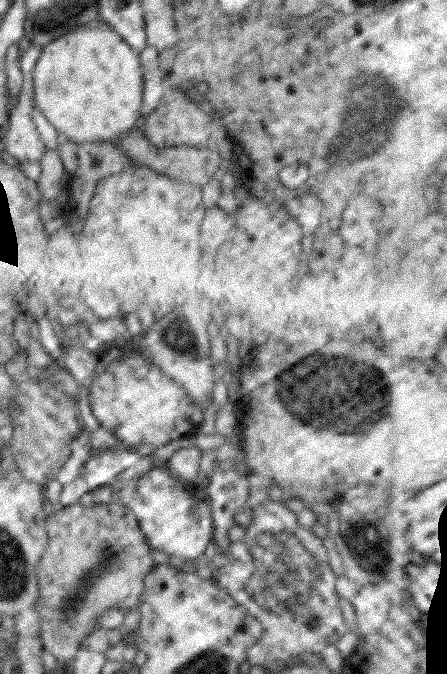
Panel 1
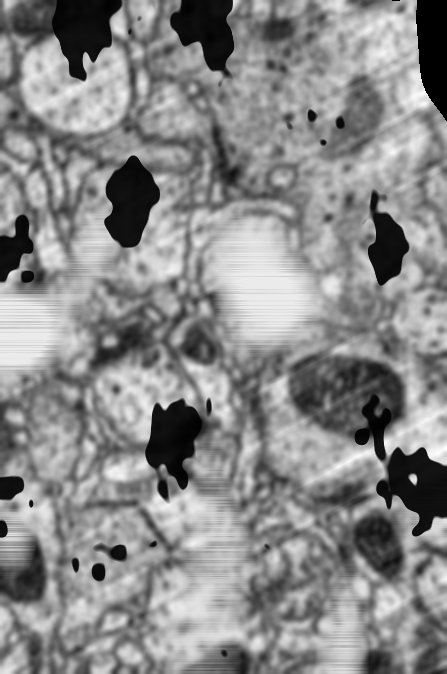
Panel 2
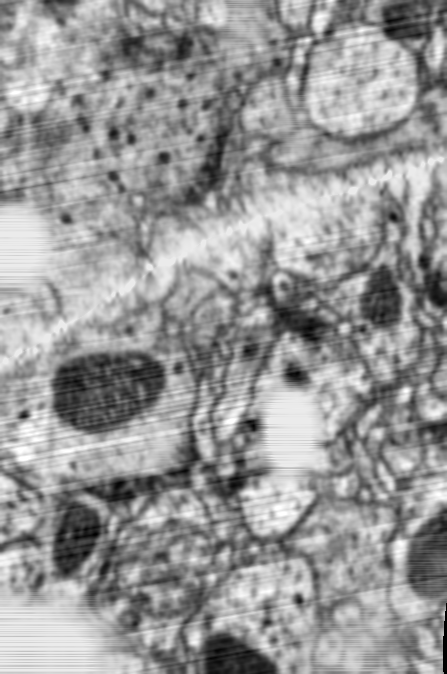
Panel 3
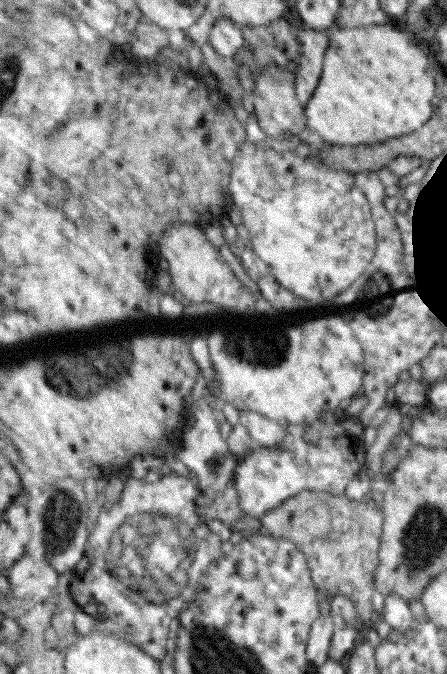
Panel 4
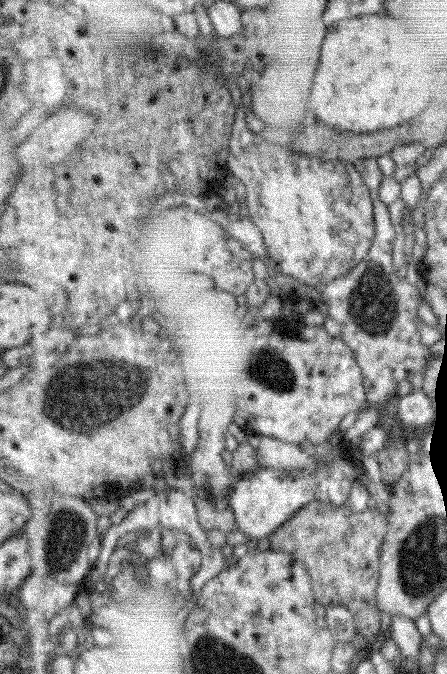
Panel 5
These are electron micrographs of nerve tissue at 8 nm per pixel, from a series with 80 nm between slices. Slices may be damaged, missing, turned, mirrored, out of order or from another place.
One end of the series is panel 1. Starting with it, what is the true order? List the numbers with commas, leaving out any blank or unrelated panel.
1, 2, 3, 5, 4

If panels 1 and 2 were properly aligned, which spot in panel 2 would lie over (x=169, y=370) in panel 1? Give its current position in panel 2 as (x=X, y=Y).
(x=180, y=371)

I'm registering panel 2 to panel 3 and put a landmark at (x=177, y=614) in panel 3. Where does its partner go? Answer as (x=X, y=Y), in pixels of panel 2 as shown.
(x=279, y=619)

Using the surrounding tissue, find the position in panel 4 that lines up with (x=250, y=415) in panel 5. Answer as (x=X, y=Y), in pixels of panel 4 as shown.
(x=247, y=393)

